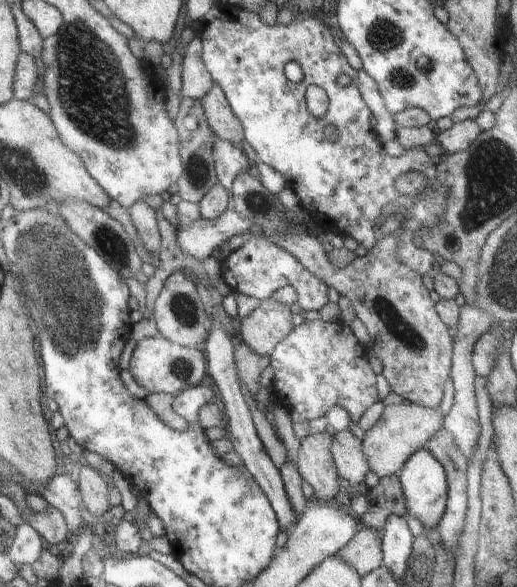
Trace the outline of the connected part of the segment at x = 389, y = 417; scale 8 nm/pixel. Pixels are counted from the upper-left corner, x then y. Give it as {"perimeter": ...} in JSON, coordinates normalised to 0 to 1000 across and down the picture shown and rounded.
{"perimeter":[[[789,688],[762,690],[729,717],[729,722],[706,736],[700,746],[702,767],[718,801],[733,814],[772,807],[795,777],[809,765],[822,761],[832,746],[857,729],[859,707],[851,695],[832,697],[814,690]]]}

